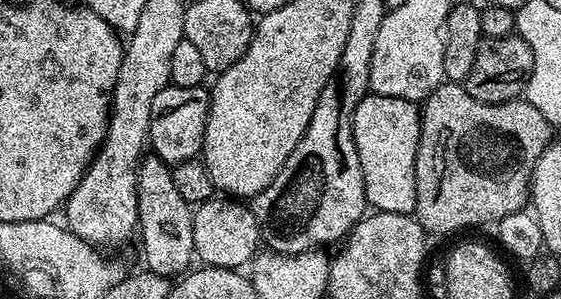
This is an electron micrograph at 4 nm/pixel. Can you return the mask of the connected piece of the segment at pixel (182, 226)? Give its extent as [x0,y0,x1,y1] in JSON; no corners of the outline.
[138,153,194,277]

